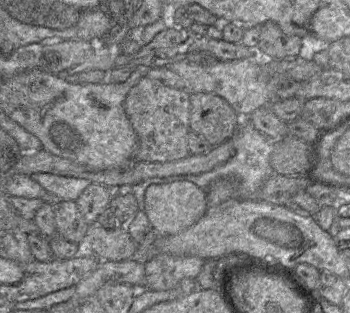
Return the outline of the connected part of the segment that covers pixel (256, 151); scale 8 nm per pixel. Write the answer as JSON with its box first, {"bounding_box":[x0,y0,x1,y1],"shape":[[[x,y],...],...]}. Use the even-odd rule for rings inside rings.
{"bounding_box":[126,119,274,210],"shape":[[[247,119],[241,121],[231,140],[235,149],[235,154],[226,163],[215,167],[211,171],[196,175],[150,178],[127,188],[126,190],[131,192],[135,197],[138,210],[144,210],[145,191],[150,185],[165,184],[174,181],[189,181],[206,191],[214,181],[220,178],[232,178],[236,182],[236,198],[232,199],[258,200],[261,187],[265,181],[274,174],[270,165],[273,141],[256,130]]]}

